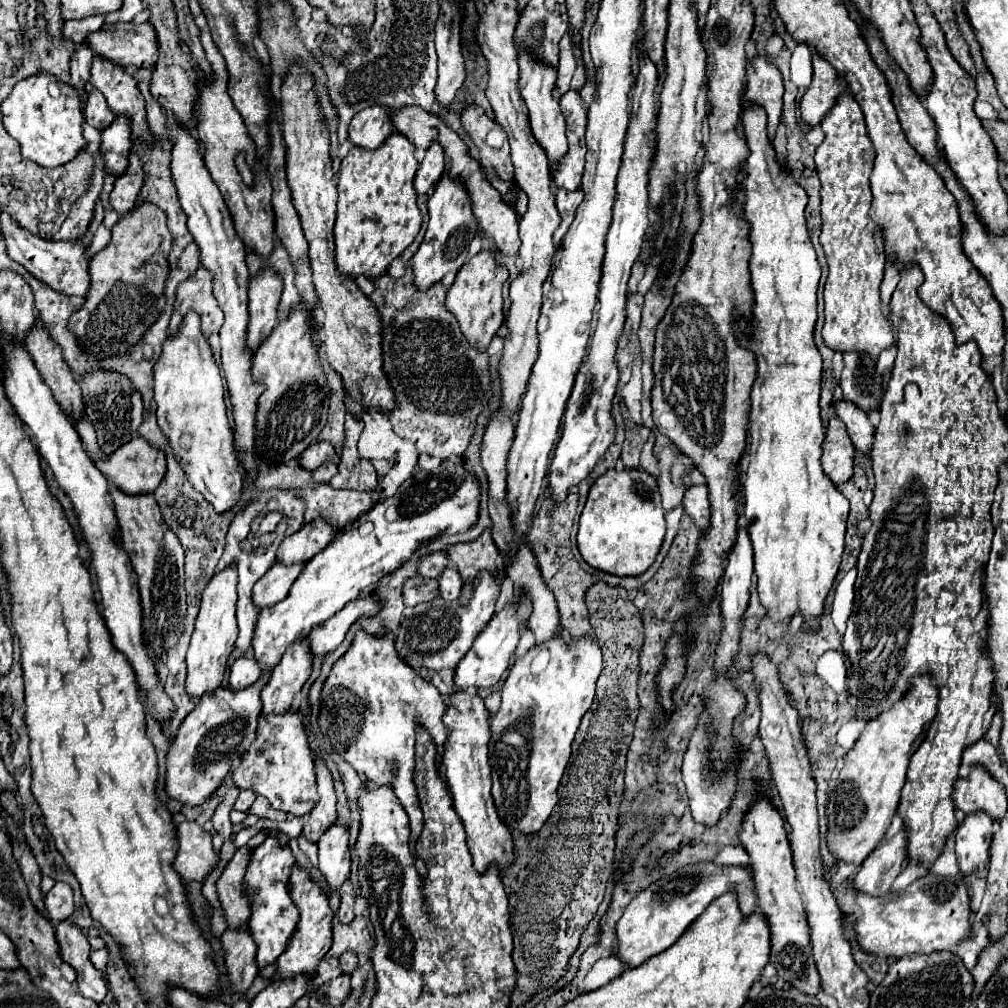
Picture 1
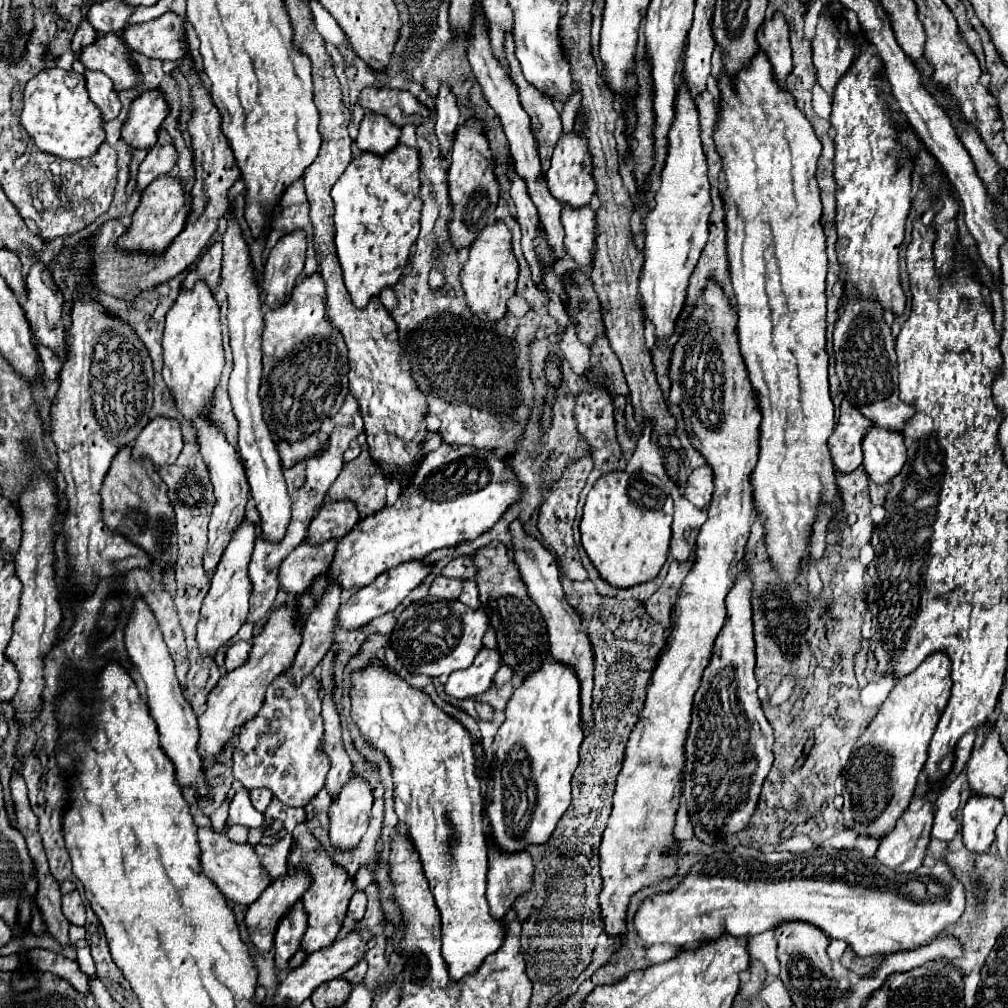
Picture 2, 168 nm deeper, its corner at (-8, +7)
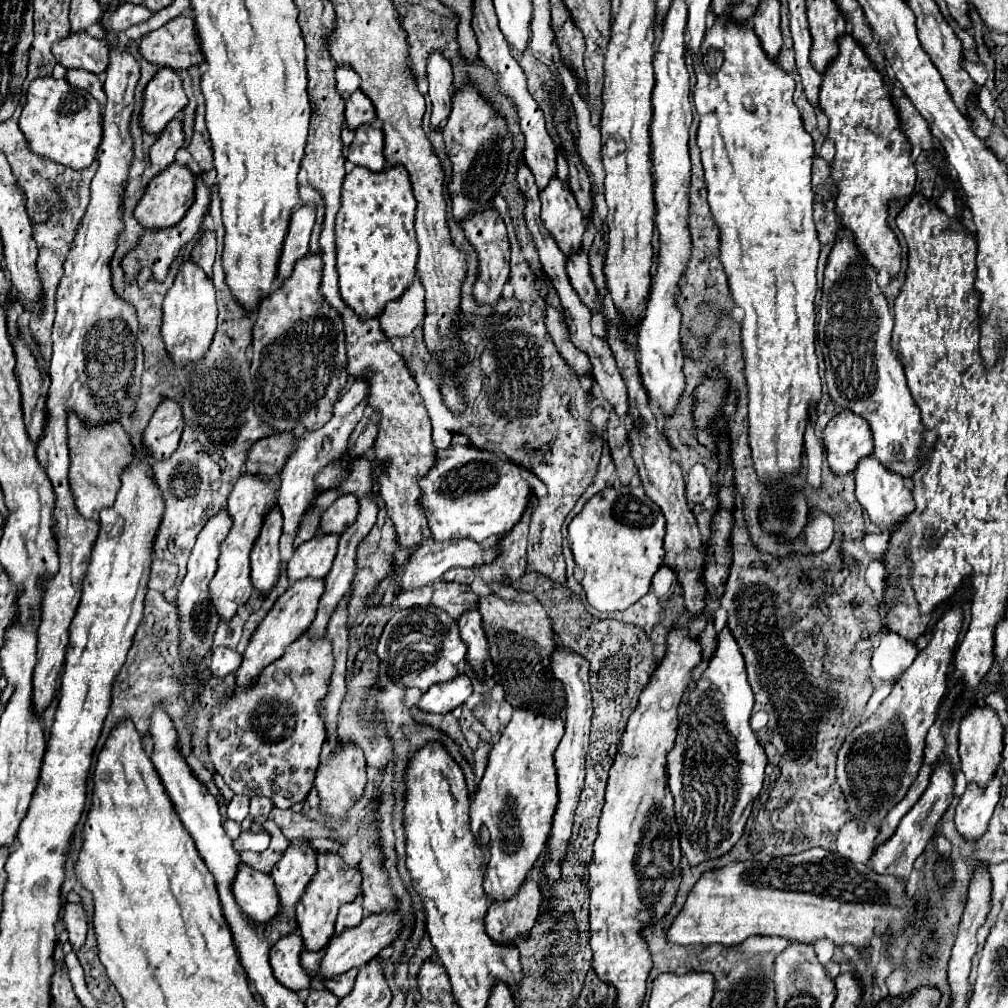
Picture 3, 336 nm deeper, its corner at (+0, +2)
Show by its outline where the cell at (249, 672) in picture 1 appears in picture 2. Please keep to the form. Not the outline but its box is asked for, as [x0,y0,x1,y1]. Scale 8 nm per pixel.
[224,642,250,672]

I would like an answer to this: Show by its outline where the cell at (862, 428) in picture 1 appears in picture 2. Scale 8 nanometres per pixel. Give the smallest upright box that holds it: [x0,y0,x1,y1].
[862,426,906,486]

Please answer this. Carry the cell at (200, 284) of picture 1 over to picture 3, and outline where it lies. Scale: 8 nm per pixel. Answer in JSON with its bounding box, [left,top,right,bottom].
[192,231,216,277]

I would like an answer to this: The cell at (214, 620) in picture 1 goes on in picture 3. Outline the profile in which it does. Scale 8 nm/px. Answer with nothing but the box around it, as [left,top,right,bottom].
[208,475,276,623]

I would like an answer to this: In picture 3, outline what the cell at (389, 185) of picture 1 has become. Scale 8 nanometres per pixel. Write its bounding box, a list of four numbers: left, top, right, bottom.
[334,125,418,321]

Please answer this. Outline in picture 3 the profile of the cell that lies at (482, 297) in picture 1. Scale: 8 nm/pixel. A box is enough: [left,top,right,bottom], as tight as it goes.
[462,209,510,305]

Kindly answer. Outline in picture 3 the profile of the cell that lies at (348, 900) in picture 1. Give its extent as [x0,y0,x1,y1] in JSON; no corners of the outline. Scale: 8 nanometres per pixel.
[336,901,362,933]

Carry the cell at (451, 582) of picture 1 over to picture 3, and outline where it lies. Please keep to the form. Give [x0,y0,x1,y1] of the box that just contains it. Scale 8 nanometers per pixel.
[460,607,488,673]

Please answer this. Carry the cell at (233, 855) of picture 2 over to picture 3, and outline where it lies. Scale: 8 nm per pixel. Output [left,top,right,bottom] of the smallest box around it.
[232,863,278,923]

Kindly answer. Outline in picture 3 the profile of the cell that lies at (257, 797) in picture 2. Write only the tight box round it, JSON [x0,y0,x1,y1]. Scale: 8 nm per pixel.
[250,797,272,819]

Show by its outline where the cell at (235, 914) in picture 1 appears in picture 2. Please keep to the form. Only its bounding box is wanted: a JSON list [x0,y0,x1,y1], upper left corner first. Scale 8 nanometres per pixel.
[256,833,292,880]

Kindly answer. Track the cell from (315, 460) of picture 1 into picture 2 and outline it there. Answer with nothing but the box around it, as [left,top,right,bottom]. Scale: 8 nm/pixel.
[276,436,324,468]

